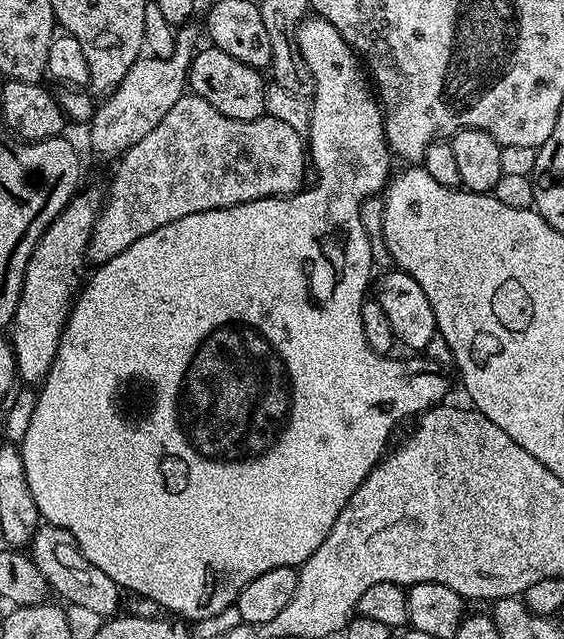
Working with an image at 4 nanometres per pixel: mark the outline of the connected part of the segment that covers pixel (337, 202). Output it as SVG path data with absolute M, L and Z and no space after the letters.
M308 16L302 19L295 28L295 44L299 48L299 56L303 59L303 65L308 66L315 81L315 92L310 99L309 158L313 163L314 173L315 170L319 173L319 183L316 186L308 185L297 194L285 194L282 198L249 200L245 204L237 204L229 208L217 208L209 212L197 212L193 216L181 216L181 220L173 220L173 224L165 224L165 228L157 228L157 232L149 232L149 236L141 236L141 240L137 240L137 244L129 244L129 248L125 248L125 252L113 256L113 260L102 263L96 269L99 271L92 278L90 275L86 279L85 285L80 289L75 299L75 305L71 308L71 314L67 318L63 334L59 337L57 356L53 360L46 377L87 378L87 402L47 402L47 406L43 406L41 399L36 397L32 405L31 419L27 422L27 431L23 434L23 442L21 441L25 480L29 484L29 492L39 509L40 519L44 523L68 530L71 534L71 541L78 546L79 551L90 562L97 564L97 568L101 568L101 572L105 572L105 576L109 576L109 580L116 582L124 591L132 590L135 596L148 598L155 603L156 607L163 609L164 606L165 609L172 610L172 612L167 612L183 620L192 618L195 622L203 622L206 618L215 618L218 614L225 613L227 609L230 611L239 598L241 588L245 588L245 584L249 584L249 580L253 580L253 576L261 576L261 572L269 572L269 568L281 568L282 566L298 568L302 566L306 558L313 556L313 552L317 552L317 548L321 548L325 536L329 536L329 532L337 520L337 516L341 516L341 508L345 508L345 504L351 499L353 492L357 492L357 488L365 480L365 476L369 476L372 468L379 463L380 458L384 457L385 451L388 449L387 441L390 440L395 425L402 418L409 417L410 414L418 416L424 410L440 405L446 399L443 397L447 394L447 374L443 371L446 369L440 363L433 362L426 356L395 358L396 356L373 352L373 348L369 348L369 340L365 340L365 324L361 324L361 308L364 302L368 301L369 287L373 282L373 274L371 278L371 266L373 266L371 238L362 228L361 206L365 198L378 195L386 187L393 174L393 169L391 170L393 155L387 148L381 103L372 83L369 81L368 71L359 55L343 39L341 32L337 32L337 28L333 28L333 24L329 24L329 20L324 18Z

